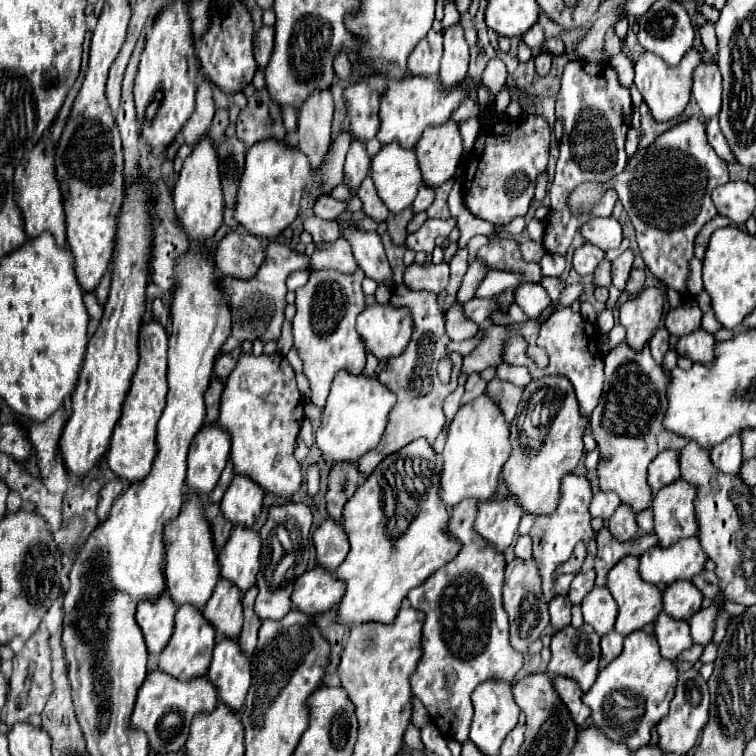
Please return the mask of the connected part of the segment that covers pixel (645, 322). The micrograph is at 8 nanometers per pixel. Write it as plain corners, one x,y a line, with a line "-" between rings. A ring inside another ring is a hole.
650,286
638,296
624,302
620,308
620,324
626,328
626,342
630,348
642,350
658,328
664,312
664,292
662,288

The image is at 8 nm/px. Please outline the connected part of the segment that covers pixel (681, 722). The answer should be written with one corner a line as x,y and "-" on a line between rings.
692,668
692,670
678,676
678,686
676,686
676,694
670,702
670,712
656,726
658,734
660,734
658,746
664,752
686,754
694,746
698,734
702,732
702,728
708,720
708,700
710,700
708,698
708,686
706,686
706,680
700,676
698,670

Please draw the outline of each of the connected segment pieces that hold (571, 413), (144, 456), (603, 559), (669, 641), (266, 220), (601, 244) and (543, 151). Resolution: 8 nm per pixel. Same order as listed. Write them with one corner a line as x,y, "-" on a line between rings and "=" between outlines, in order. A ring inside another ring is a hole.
546,376
540,380
532,380
532,390
554,390
560,398
560,412
552,418
552,424
548,424
548,436
544,438
544,444
532,452
532,448
516,448
508,462
504,464
502,476
510,488
510,494
514,494
524,508
524,512
530,514
552,514
556,510
556,504
560,502
560,482
564,474
574,472
578,460
582,458
584,444
582,436
586,434
590,420
580,412
574,388
568,378
564,376
=
150,322
144,324
140,330
140,362
138,370
132,378
132,386
128,390
128,396
124,400
122,416
114,428
110,448
106,454
110,470
126,480
126,482
136,482
142,480
156,458
156,424
162,416
162,410
166,406
166,350
168,350
168,334
162,328
160,322
=
604,526
600,532
598,532
598,554
596,554
596,586
604,586
606,584
606,574
612,570
612,566
628,556
628,554
634,554
636,550
636,540
628,540
628,542
620,542
616,540
608,528
=
664,612
656,618
656,630
654,630
658,644
660,644
660,654
668,658
670,662
676,662
680,654
688,648
692,648
692,636
688,632
688,622
674,620
666,616
=
262,140
246,154
234,218
258,238
276,238
296,220
302,194
312,182
312,176
314,172
308,164
308,156
298,152
298,146
290,146
282,140
=
594,218
582,226
582,236
602,250
612,250
622,242
622,228
614,218
=
528,114
520,122
506,122
502,126
498,126
498,118
486,120
476,138
466,168
466,208
474,216
488,220
496,226
504,226
516,216
526,216
534,198
536,176
548,164
548,148
550,126
540,114

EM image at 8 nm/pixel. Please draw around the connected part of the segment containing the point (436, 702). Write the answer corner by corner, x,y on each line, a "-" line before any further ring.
462,500
450,518
450,532
462,542
462,552
424,584
408,592
412,608
424,612
422,660
410,678
412,694
424,704
440,732
458,742
468,740
472,724
470,694
488,678
512,680
522,668
522,654
510,646
508,614
502,604
506,560
474,532
476,500

